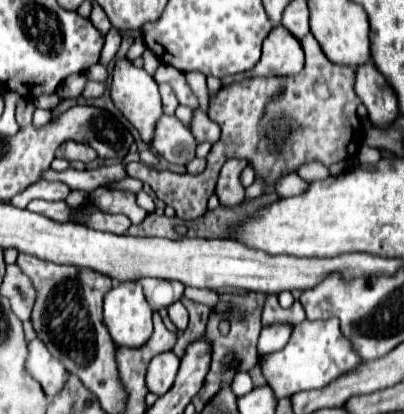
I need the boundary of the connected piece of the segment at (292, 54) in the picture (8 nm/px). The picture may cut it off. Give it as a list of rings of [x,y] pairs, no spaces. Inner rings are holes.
[[[278,25],[266,37],[264,47],[262,47],[262,57],[256,63],[256,67],[242,75],[228,77],[226,81],[232,83],[244,77],[270,77],[270,75],[288,77],[288,75],[300,73],[302,67],[304,67],[304,51],[302,51],[300,41],[292,37],[288,29]]]

